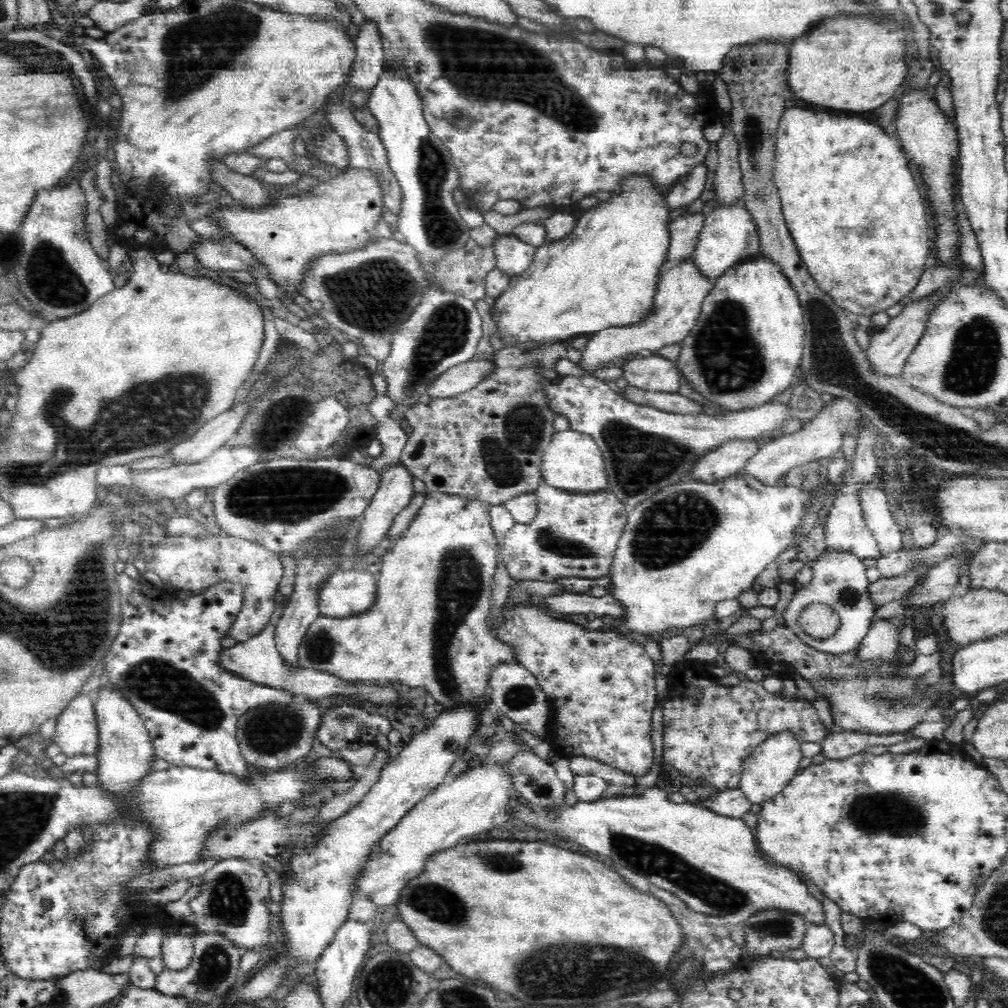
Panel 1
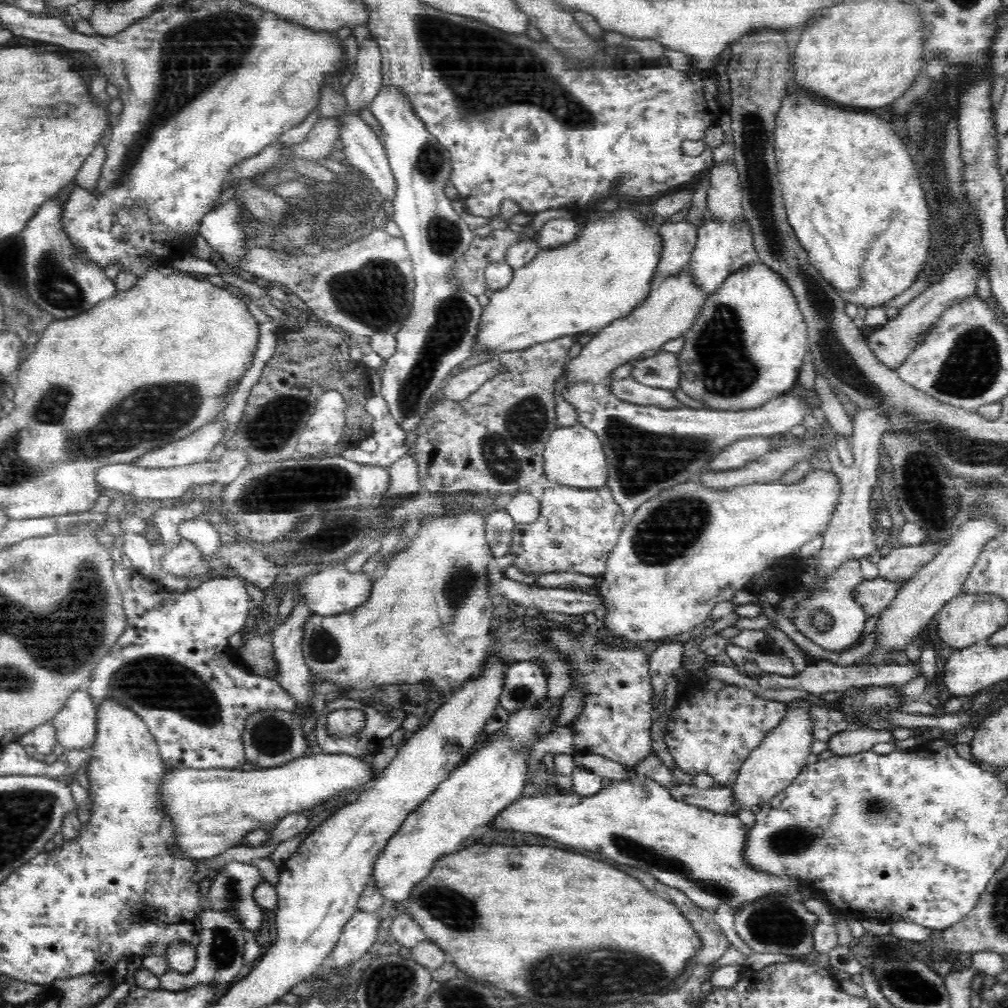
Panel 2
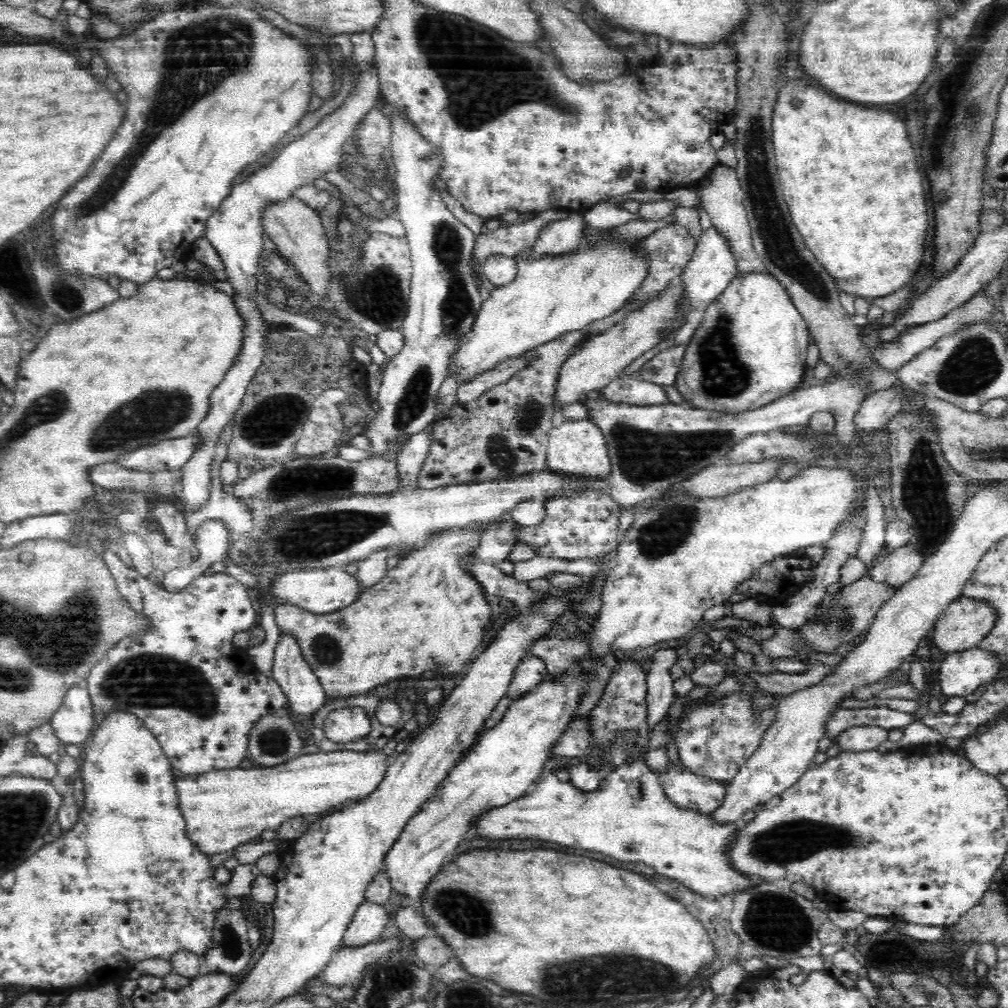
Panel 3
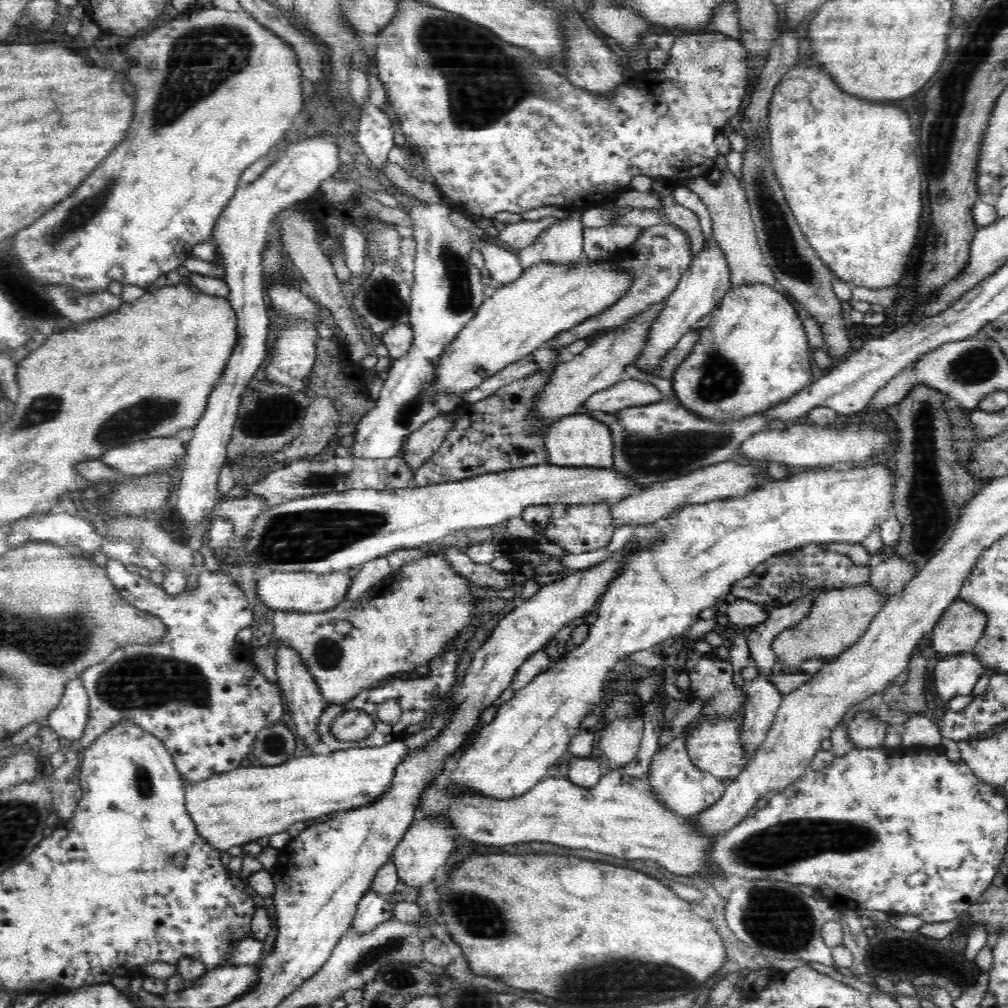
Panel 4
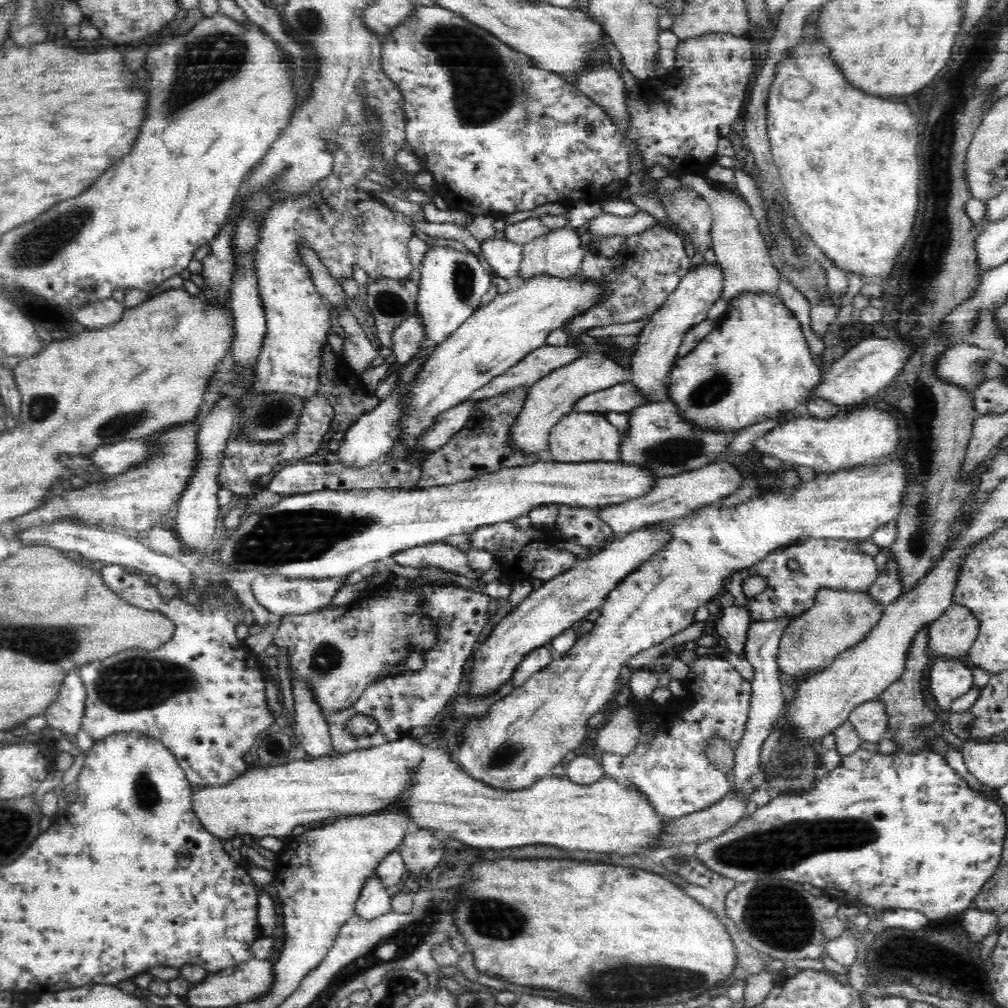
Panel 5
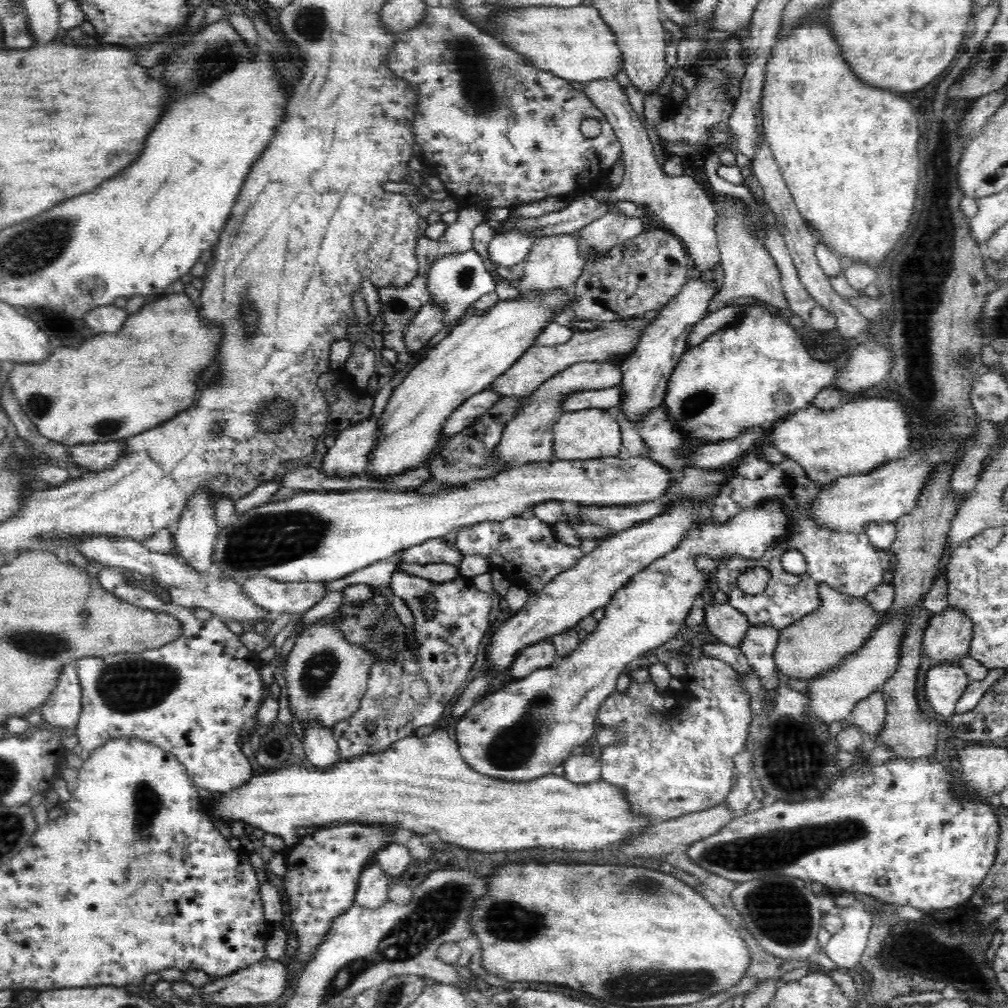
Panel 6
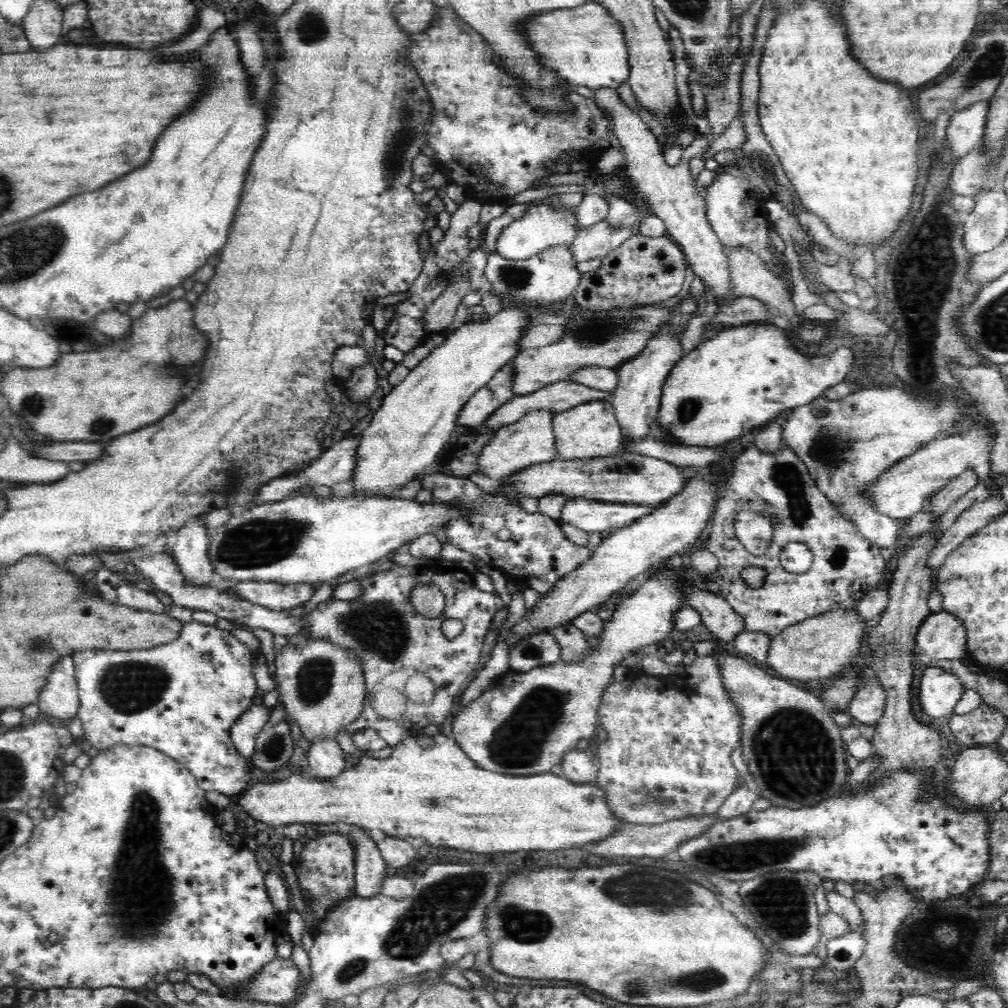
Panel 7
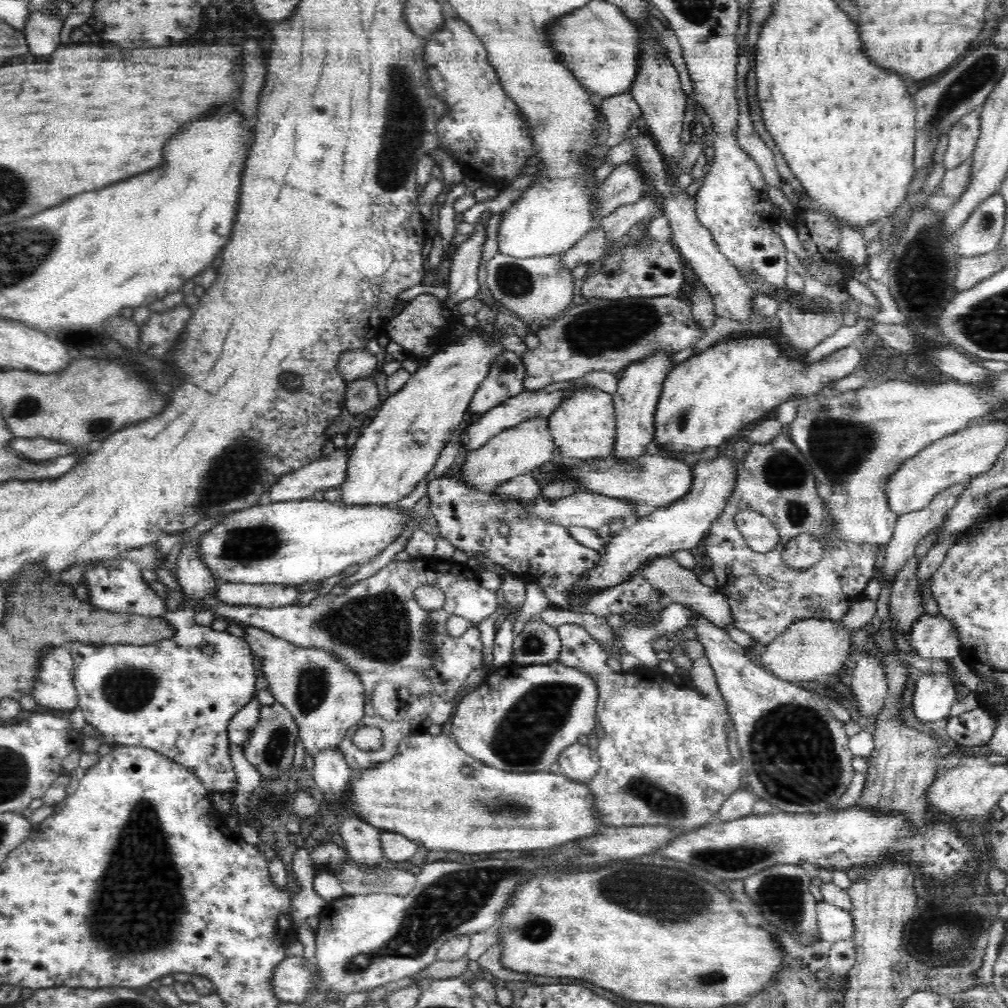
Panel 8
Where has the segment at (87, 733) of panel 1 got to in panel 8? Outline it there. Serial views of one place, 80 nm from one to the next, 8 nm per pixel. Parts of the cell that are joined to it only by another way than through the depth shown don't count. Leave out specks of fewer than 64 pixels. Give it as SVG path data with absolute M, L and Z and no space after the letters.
M69 647L50 648L44 654L32 692L39 709L72 712L78 707L74 665Z

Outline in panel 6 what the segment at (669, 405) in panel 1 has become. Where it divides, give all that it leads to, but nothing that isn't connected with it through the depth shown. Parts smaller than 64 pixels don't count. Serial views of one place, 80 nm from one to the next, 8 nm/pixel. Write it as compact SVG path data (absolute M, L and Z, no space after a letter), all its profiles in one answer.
M619 385L601 391L578 391L564 400L562 411L584 410L585 408L616 409L621 403L622 391Z

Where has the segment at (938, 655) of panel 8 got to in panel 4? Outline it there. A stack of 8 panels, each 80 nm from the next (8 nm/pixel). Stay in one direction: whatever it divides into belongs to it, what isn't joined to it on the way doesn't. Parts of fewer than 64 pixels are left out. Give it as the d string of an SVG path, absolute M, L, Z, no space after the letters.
M957 598L931 630L933 649L946 655L969 652L986 627L988 615L984 609Z

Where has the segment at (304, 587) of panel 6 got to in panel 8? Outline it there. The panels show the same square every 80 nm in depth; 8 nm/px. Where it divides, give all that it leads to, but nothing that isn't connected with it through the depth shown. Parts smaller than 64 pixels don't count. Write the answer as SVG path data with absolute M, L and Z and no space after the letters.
M219 583L214 595L226 604L250 604L256 607L288 607L297 602L298 585Z

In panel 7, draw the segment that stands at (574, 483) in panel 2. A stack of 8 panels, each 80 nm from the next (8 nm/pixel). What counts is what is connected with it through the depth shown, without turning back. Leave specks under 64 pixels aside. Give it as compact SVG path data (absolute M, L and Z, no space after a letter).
M608 399L586 401L555 413L551 432L555 436L558 458L563 460L613 456L619 454L623 446L620 425L616 421L612 403Z

